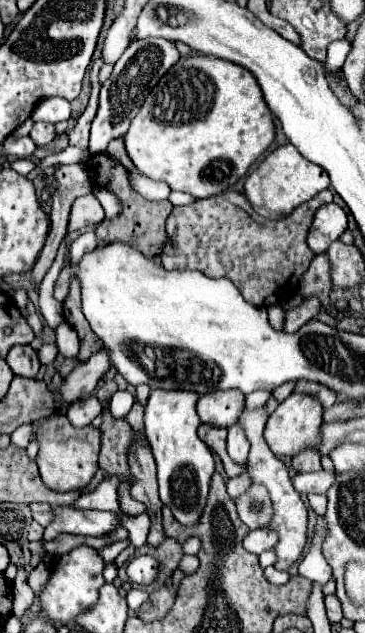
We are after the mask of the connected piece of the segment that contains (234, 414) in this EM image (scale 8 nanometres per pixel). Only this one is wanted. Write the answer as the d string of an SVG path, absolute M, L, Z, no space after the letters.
M222 390L222 392L208 392L198 398L196 412L202 424L222 426L228 428L240 418L244 408L244 394L238 390Z

